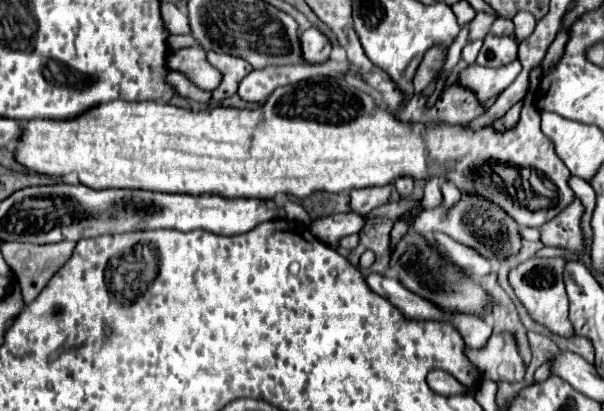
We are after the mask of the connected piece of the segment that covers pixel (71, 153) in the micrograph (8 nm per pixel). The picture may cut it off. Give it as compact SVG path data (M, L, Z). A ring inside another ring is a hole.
M305 80L293 86L283 86L277 88L269 100L265 104L259 104L257 108L231 108L231 106L215 106L215 108L207 108L207 110L185 110L173 104L161 104L161 102L123 102L123 100L113 100L113 102L105 102L99 104L97 108L91 108L89 112L85 112L83 116L77 116L73 120L27 120L23 126L23 136L21 136L21 146L17 148L17 162L21 162L23 166L27 166L33 172L39 174L49 174L49 176L67 176L71 172L75 172L79 176L79 182L89 186L89 188L139 188L139 190L157 190L157 192L171 192L171 194L191 194L191 196L203 196L203 194L211 194L211 196L223 196L223 198L263 198L263 200L271 200L275 198L275 194L291 194L295 198L307 198L313 192L321 190L321 192L351 192L355 188L371 188L371 186L383 186L383 184L393 184L399 176L411 176L413 180L423 178L423 170L427 170L427 166L437 168L441 172L441 176L449 182L453 182L461 194L469 194L469 196L483 196L485 200L491 200L493 204L497 204L499 208L503 208L519 226L531 226L531 228L539 228L543 222L551 220L553 216L557 216L571 200L573 200L573 190L569 188L567 180L571 176L571 172L567 172L567 166L563 164L563 160L557 156L555 146L551 144L551 140L547 140L547 136L543 136L541 128L539 128L539 110L533 104L536 95L528 92L525 96L525 104L521 110L521 118L519 122L503 132L497 132L491 124L487 128L475 130L471 132L471 128L467 128L465 124L419 124L419 122L403 122L399 118L395 118L391 112L387 112L385 108L379 108L371 94L363 92L363 90L343 90L339 84L331 84L329 80Z

